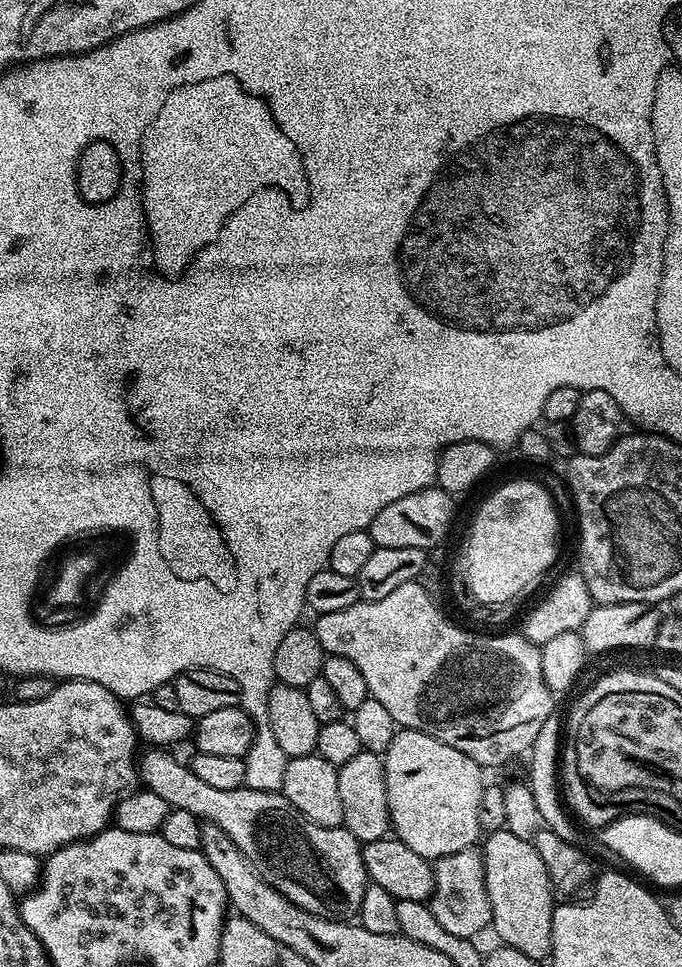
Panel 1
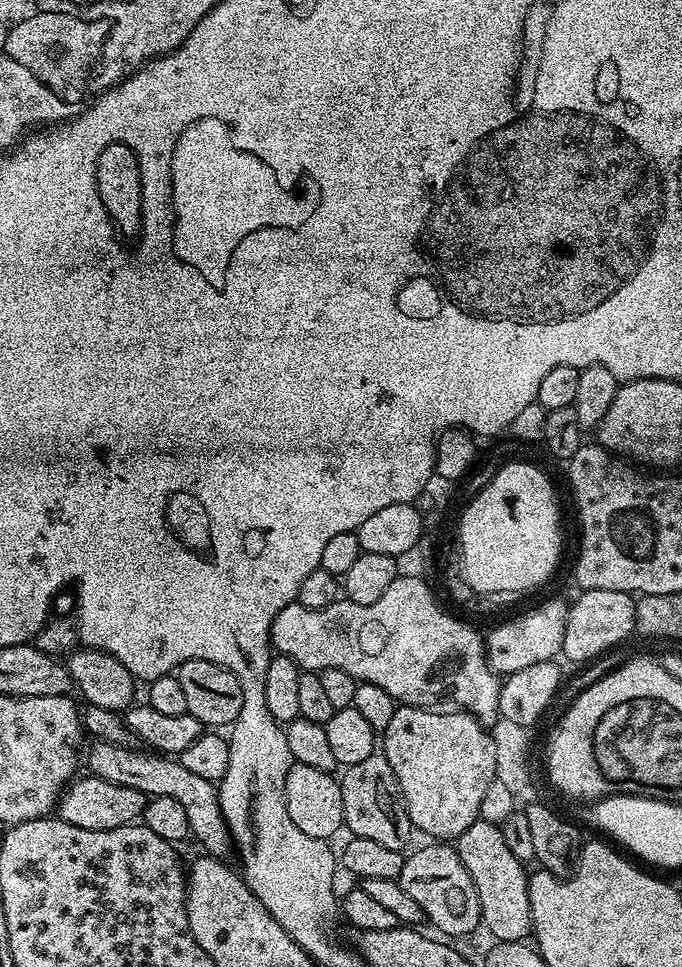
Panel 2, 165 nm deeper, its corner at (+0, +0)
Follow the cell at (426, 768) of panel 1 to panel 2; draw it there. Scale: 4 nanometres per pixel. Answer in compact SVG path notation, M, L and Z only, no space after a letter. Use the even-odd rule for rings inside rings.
M409 704L398 706L394 710L394 718L390 718L390 726L382 730L382 751L390 766L394 770L394 778L398 778L398 786L402 790L402 798L406 810L410 814L410 822L417 833L425 832L425 837L436 842L452 842L457 836L466 830L476 820L480 819L480 807L482 806L482 793L490 786L490 782L496 779L495 770L495 742L492 740L492 733L485 725L481 724L475 716L463 710L433 710L430 708L415 708Z

